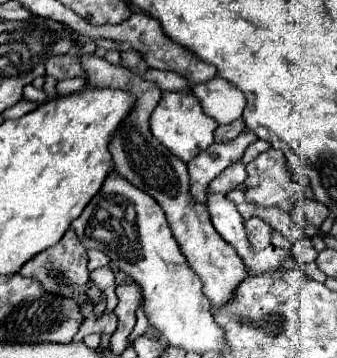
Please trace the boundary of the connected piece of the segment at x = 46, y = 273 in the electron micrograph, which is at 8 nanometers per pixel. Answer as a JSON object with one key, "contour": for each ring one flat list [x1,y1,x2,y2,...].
{"contour":[[72,229,66,231,66,235,56,243,52,245,50,249,44,249,40,251,36,257,32,257,30,261,26,261,26,265,22,265,20,273,22,277,34,277,44,291,52,291,52,293,60,293,64,297,70,297,70,299,76,299,78,305,80,305,80,311,84,316,78,333,74,335,74,341,82,341,86,335,93,333,97,334,112,334,117,327,117,316,114,312,108,313,108,315,102,315,102,317,96,317,94,315,94,303,90,301,87,295,87,282,89,281,90,272,88,270,88,256,87,250,82,247,80,239,76,237,76,233]]}

